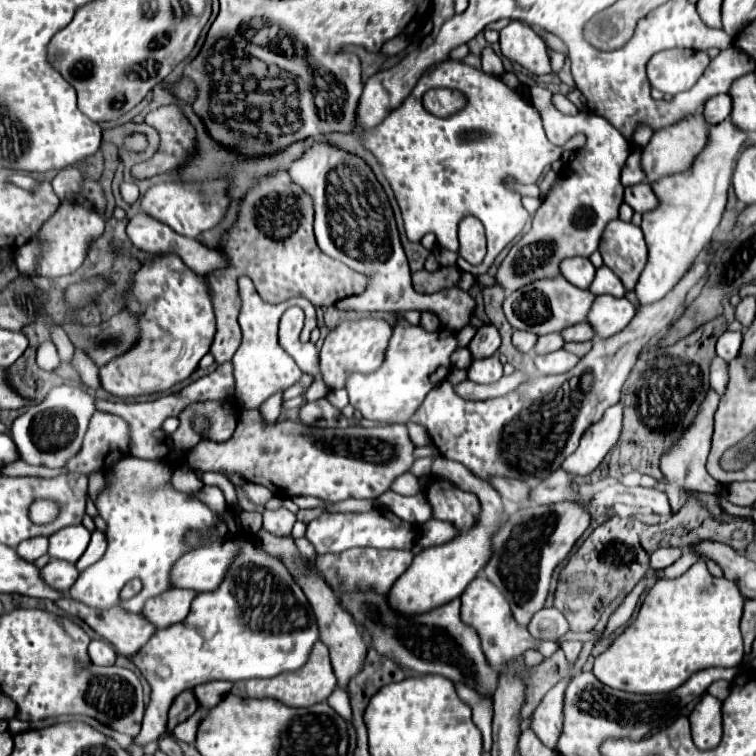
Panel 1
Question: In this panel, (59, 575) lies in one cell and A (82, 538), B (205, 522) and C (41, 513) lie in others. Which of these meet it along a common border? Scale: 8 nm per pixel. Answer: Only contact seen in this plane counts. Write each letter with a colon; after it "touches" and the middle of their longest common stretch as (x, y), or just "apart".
A: touches (63, 560)
B: touches (74, 582)
C: apart

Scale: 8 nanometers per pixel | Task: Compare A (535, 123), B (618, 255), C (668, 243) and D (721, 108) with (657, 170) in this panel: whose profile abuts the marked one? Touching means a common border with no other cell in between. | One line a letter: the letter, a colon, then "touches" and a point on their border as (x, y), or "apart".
A: apart
B: apart
C: touches (690, 163)
D: touches (704, 118)

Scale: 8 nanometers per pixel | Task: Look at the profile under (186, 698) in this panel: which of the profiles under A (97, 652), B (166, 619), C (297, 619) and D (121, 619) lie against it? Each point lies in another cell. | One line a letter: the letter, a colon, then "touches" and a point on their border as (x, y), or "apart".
A: apart
B: apart
C: touches (170, 708)
D: apart

